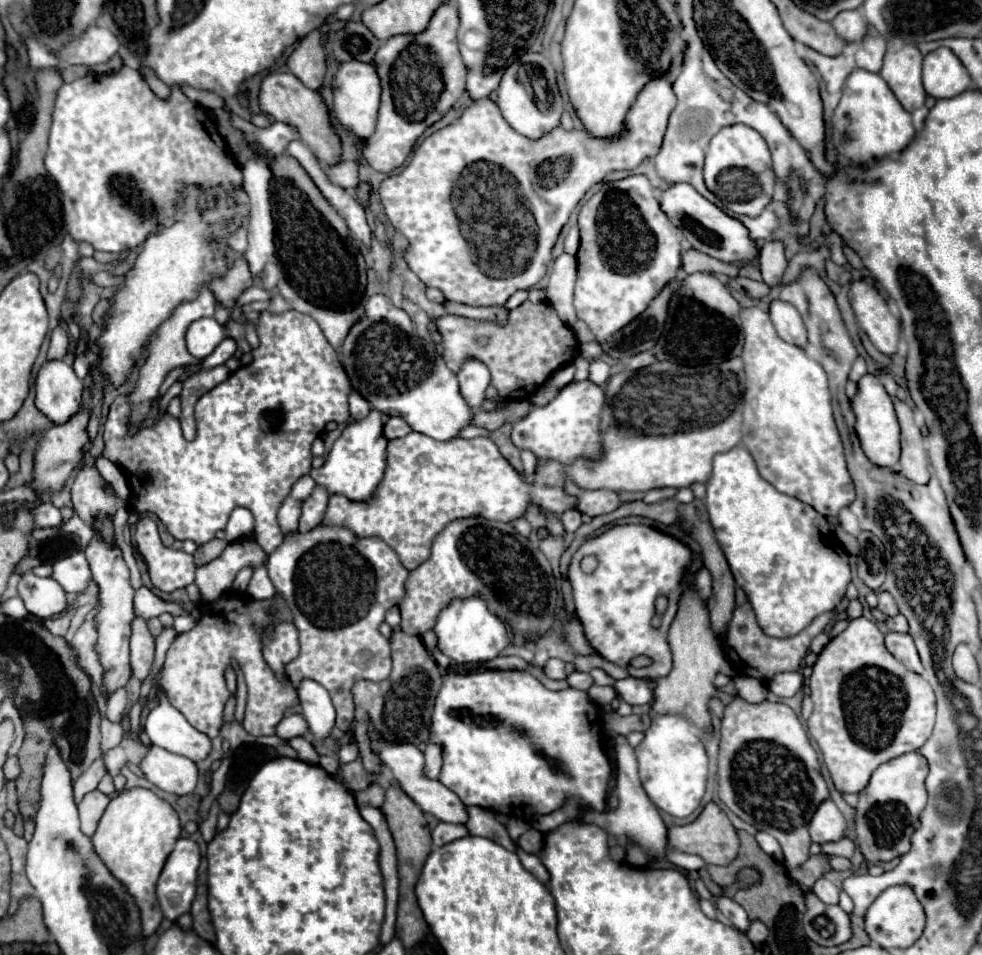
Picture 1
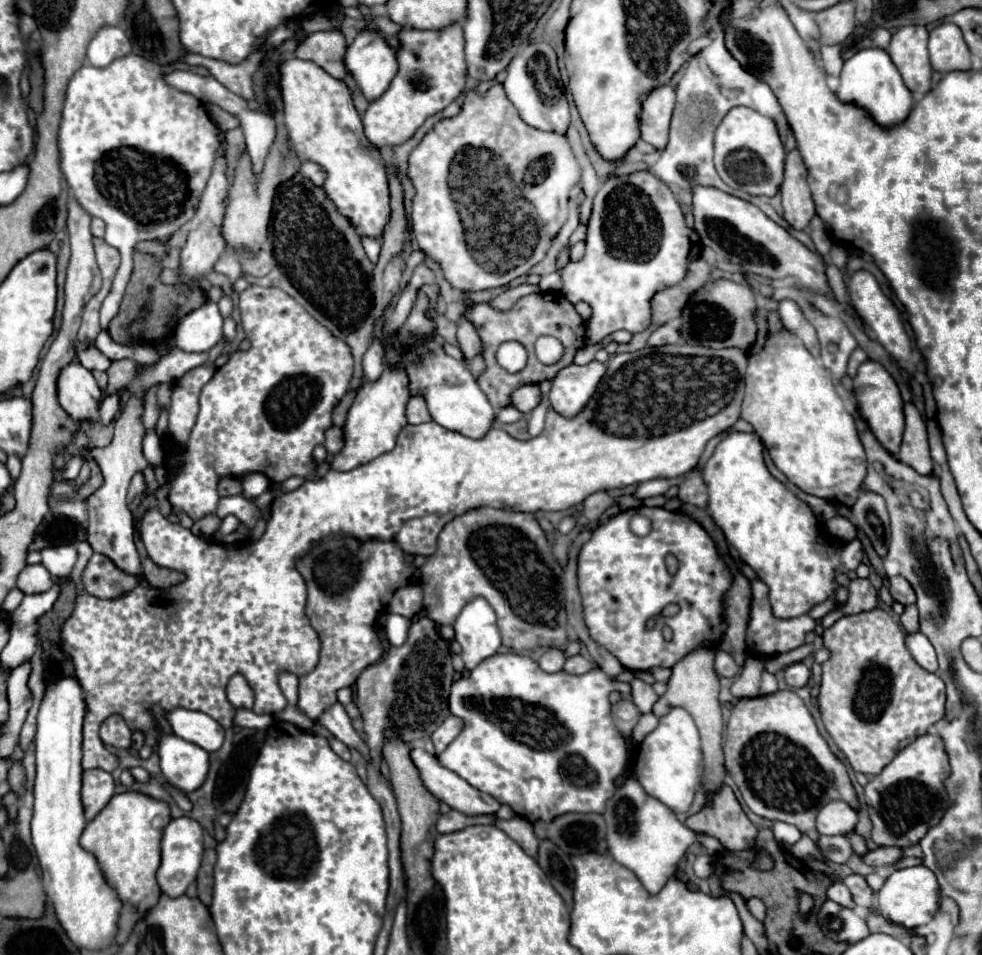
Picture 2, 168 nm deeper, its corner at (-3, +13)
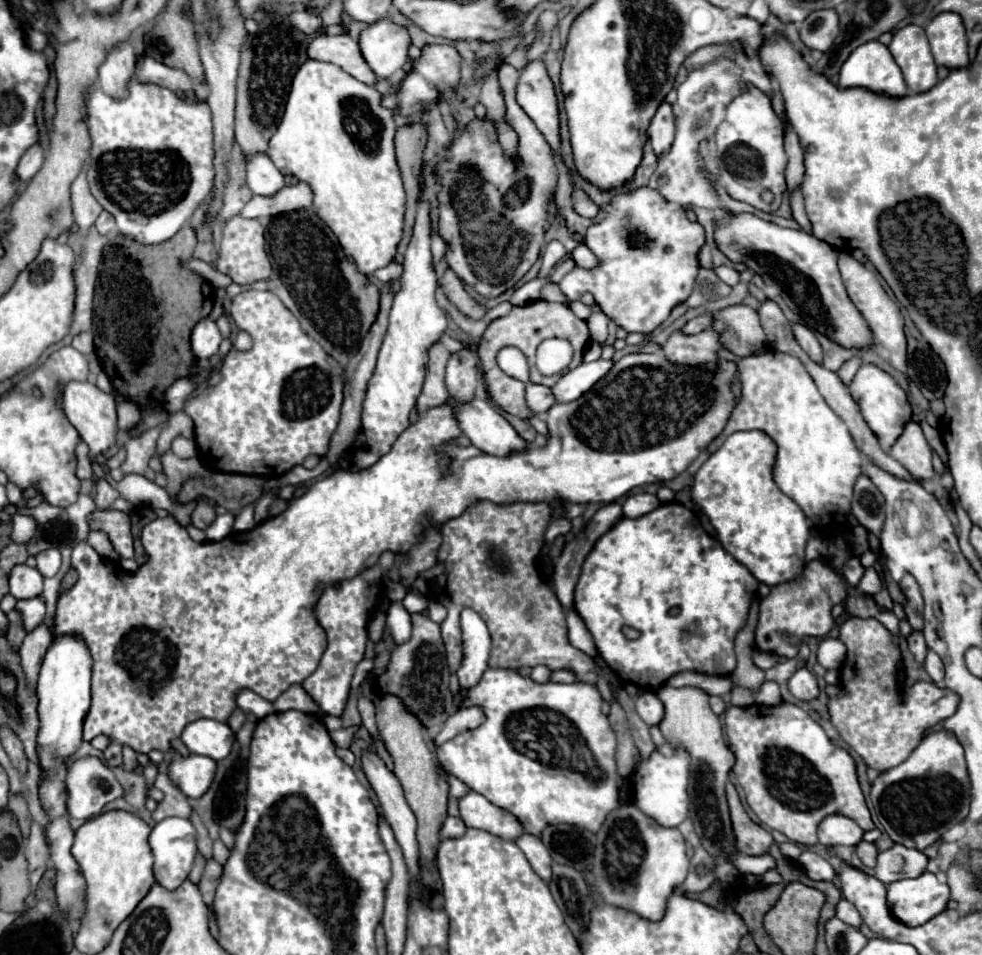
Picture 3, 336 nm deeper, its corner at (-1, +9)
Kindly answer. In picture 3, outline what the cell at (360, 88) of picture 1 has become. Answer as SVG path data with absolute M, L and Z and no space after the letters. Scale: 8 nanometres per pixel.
M380 19L360 33L360 51L378 79L390 79L406 63L410 45L408 31L390 19Z

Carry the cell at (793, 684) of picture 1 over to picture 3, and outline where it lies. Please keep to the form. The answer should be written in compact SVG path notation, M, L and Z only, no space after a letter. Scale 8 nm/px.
M806 667L798 669L788 679L788 689L790 689L790 693L796 699L802 699L802 701L810 701L810 699L816 699L818 697L818 683L816 683L814 675Z

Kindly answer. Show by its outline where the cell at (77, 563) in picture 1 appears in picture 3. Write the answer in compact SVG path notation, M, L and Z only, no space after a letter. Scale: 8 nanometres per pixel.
M46 549L42 553L36 555L36 569L44 575L44 577L54 577L60 569L60 563L62 563L62 557L60 557L60 551L58 549Z

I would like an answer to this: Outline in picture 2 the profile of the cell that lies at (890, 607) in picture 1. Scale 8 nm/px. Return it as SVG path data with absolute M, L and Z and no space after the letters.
M890 577L890 593L902 605L910 605L916 601L916 593L912 591L910 583L904 577Z

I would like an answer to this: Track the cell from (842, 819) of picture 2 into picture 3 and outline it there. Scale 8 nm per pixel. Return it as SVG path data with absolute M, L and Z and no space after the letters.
M828 815L818 825L818 841L822 845L856 845L862 833L864 831L844 815Z

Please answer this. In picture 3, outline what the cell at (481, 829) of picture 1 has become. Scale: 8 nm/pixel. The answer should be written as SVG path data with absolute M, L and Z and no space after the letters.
M522 833L514 843L524 851L524 855L528 859L528 863L532 865L532 869L544 881L550 881L550 863L552 863L552 859L550 859L550 853L546 851L544 843L538 837L530 835L530 833Z

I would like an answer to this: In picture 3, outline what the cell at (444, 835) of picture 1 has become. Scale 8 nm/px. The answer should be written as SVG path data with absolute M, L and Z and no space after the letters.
M448 817L440 829L440 837L448 839L448 837L462 837L466 831L466 825L460 817Z

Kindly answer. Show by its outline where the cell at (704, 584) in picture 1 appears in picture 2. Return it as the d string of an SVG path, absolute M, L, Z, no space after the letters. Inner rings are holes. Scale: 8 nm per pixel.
M640 507L618 513L594 531L592 539L582 547L578 557L578 589L582 595L584 621L590 631L590 637L606 651L610 651L628 671L672 667L684 655L688 655L688 651L694 651L702 645L718 649L720 631L724 631L724 615L720 615L720 611L724 611L724 591L728 591L728 583L732 583L732 571L728 571L728 563L732 563L732 567L740 571L740 565L730 555L728 559L724 559L724 555L718 553L716 545L712 543L712 537L704 531L704 527L700 527L700 523L696 523L694 519L688 519L688 515L684 515L682 511ZM634 513L642 513L650 519L652 531L646 537L638 537L630 531L630 519ZM668 553L678 559L678 581L666 569L664 559ZM670 603L680 605L680 613L674 617L662 617L662 609ZM650 617L658 617L654 629L646 629L646 621ZM664 625L672 629L670 641L662 637Z

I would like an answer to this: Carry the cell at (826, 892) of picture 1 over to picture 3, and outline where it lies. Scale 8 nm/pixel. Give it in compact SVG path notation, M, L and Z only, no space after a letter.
M844 897L836 905L836 917L840 917L844 923L848 923L852 927L860 927L860 923L862 923L862 917L860 917L858 909Z

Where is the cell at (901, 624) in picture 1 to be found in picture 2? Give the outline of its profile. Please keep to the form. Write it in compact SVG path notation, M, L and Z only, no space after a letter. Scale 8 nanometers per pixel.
M908 605L900 617L900 623L904 627L906 633L912 633L912 631L918 631L918 609L916 605Z

